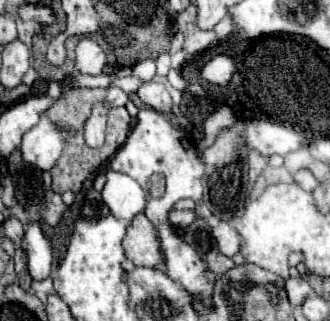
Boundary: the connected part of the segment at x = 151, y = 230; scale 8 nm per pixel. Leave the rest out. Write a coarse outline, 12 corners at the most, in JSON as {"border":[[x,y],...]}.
{"border":[[145,214],[127,228],[123,248],[135,266],[165,264],[157,230]]}

